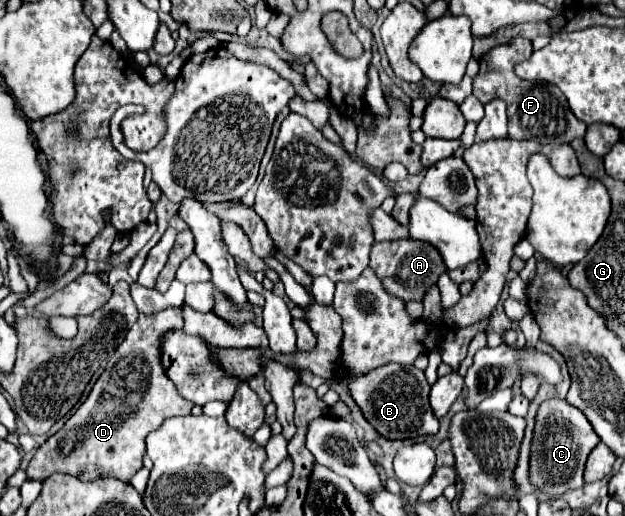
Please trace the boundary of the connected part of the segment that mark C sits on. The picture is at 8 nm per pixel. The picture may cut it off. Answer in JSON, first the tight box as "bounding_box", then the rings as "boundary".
{"bounding_box":[531,399,601,497],"boundary":[[[549,399],[541,403],[531,445],[531,483],[549,497],[561,497],[567,489],[581,487],[585,483],[585,461],[599,441],[601,439],[593,431],[585,413],[565,399]]]}

